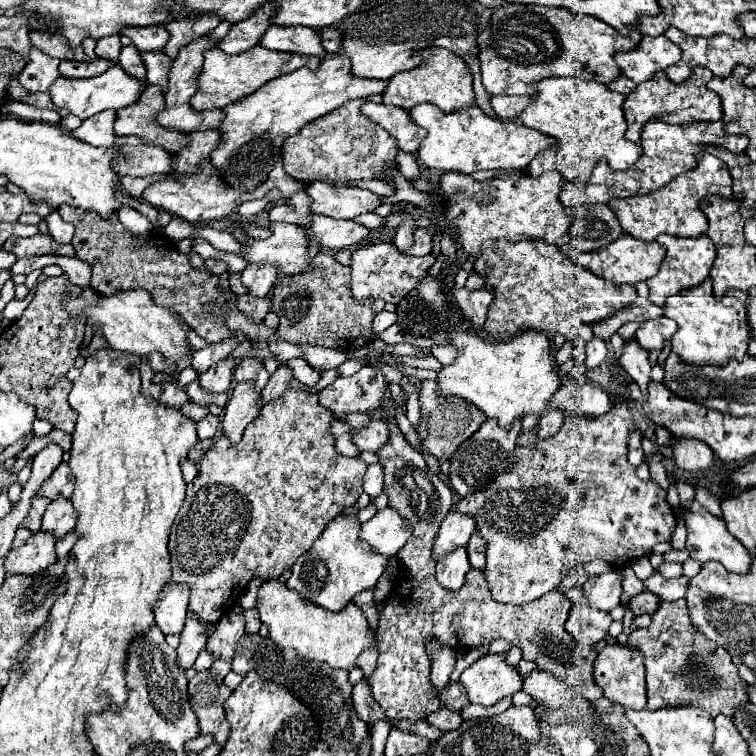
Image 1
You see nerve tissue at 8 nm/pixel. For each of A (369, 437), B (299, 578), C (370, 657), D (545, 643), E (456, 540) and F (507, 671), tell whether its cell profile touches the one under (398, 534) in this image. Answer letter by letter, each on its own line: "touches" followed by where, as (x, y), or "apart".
A: apart
B: touches (369, 543)
C: apart
D: touches (406, 522)
E: apart
F: apart

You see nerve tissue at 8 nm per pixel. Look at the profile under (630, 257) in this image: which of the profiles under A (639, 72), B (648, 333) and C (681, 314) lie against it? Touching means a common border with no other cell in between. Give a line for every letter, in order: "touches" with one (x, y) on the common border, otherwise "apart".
A: apart
B: apart
C: apart

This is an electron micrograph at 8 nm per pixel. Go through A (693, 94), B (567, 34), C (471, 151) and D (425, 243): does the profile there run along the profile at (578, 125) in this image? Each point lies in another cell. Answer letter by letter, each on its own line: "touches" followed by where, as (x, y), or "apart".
A: touches (626, 125)
B: touches (568, 77)
C: touches (541, 133)
D: apart

